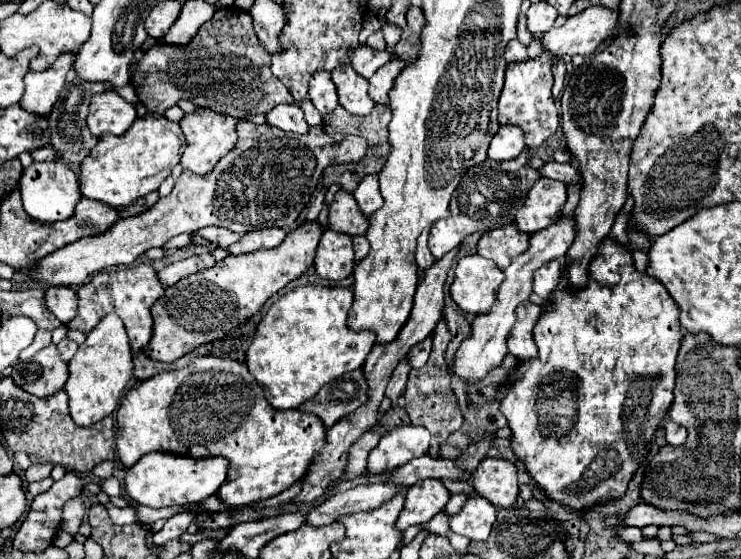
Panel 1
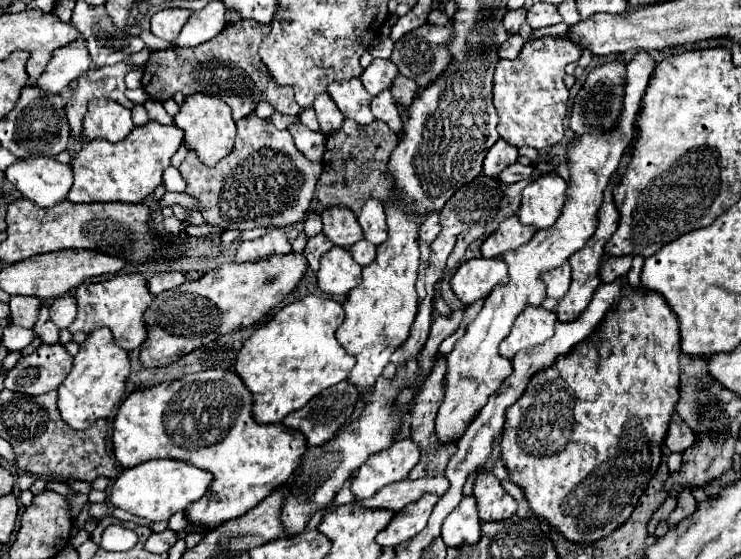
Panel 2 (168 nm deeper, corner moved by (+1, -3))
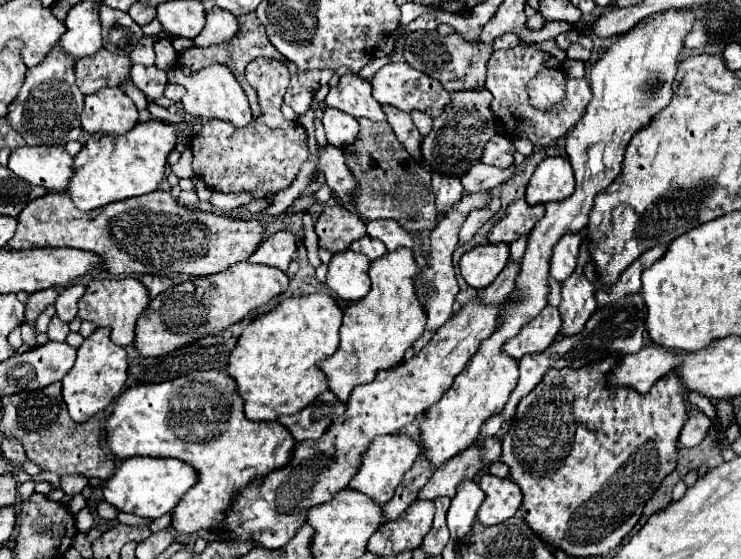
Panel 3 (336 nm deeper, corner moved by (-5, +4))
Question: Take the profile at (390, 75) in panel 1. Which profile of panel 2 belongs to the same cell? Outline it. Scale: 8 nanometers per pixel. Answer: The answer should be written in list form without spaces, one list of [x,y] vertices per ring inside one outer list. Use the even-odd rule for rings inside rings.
[[[389,88],[379,92],[377,96],[373,96],[371,112],[377,120],[387,122],[391,126],[391,130],[395,130],[395,132],[401,130],[401,118],[399,118],[399,112],[397,112],[397,106],[395,106],[395,100],[393,100]]]

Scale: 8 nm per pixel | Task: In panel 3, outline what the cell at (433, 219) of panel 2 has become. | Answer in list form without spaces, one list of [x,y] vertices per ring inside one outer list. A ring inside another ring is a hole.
[[[431,173],[431,177],[433,177],[433,193],[437,197],[437,211],[445,215],[455,203],[459,203],[463,195],[463,185],[461,185],[463,175]]]

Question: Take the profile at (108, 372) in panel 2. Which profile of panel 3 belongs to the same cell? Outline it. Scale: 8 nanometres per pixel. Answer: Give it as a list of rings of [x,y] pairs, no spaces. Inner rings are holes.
[[[99,327],[93,335],[89,335],[81,347],[77,349],[77,361],[63,377],[63,399],[69,407],[69,415],[73,421],[83,423],[95,413],[103,411],[113,399],[119,395],[127,379],[127,355],[123,347],[117,347],[109,339],[109,329]]]

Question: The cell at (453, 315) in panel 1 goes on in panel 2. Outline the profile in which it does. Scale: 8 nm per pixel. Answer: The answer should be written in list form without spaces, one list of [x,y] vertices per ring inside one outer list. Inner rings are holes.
[[[435,294],[433,300],[435,300],[433,302],[433,320],[439,318],[439,316],[449,316],[451,314],[451,308],[445,304],[445,300],[439,294]]]

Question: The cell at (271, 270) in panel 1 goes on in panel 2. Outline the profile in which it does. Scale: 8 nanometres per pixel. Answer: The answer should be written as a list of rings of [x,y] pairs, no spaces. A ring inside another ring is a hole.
[[[303,252],[269,256],[243,264],[225,262],[219,268],[205,272],[199,280],[185,282],[155,296],[145,312],[149,336],[141,346],[141,364],[147,368],[167,366],[195,350],[203,340],[215,340],[221,334],[253,326],[299,284],[307,266]]]

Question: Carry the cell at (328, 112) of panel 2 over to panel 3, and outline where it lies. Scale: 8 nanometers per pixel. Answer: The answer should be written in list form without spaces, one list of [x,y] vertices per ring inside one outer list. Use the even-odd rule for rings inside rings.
[[[327,107],[323,113],[323,125],[325,125],[329,143],[337,149],[343,149],[349,143],[355,143],[355,139],[357,139],[359,123],[357,123],[357,119],[353,119],[351,115],[345,115],[343,111]]]

